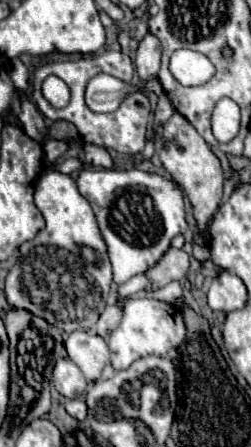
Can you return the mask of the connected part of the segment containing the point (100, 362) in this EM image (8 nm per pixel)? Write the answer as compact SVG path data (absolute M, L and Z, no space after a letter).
M71 332L65 340L69 358L79 366L89 382L101 378L103 366L109 362L109 346L103 338L89 332Z

